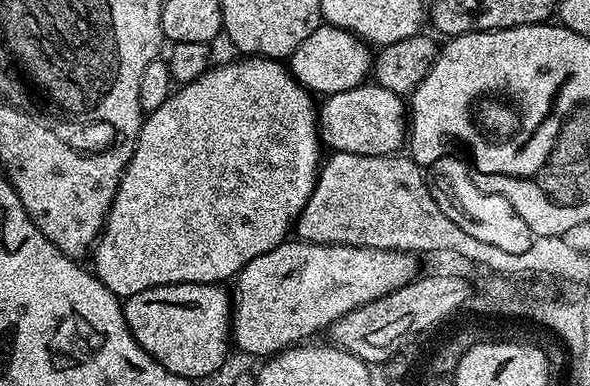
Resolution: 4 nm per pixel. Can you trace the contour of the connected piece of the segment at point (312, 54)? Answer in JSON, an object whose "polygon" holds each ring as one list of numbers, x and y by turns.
{"polygon":[[322,23,318,29,311,31,311,35,307,35,307,39,303,39,303,43,299,43,299,47,295,47,292,57,288,58,287,68,304,89,314,95,330,97,339,91,351,91,351,87,366,84,373,59,370,46,360,37]]}

